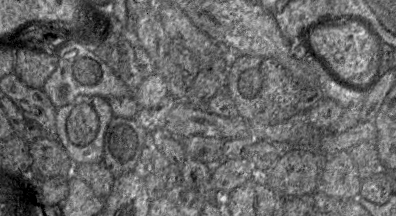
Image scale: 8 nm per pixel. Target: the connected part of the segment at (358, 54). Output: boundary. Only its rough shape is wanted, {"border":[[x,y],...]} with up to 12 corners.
{"border":[[357,22],[306,32],[342,76],[364,71],[374,40]]}

